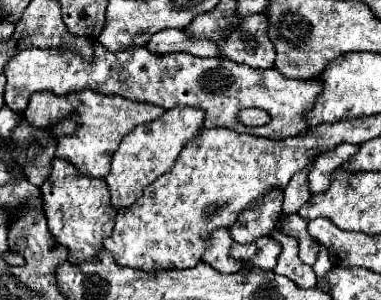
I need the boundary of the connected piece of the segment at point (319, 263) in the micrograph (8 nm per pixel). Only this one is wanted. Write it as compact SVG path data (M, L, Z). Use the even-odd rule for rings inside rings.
M318 243L318 245L320 252L318 252L318 260L316 260L316 264L314 264L314 272L316 272L318 278L324 280L324 274L326 274L328 270L332 270L332 262L330 262L328 248L324 248L324 244Z

